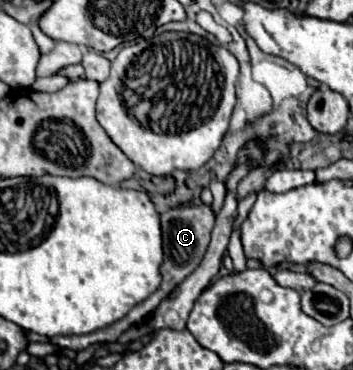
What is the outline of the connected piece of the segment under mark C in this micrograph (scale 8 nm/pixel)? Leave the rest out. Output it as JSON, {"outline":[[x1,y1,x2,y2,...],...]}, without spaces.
{"outline":[[199,204,195,208,185,208,185,210,169,210,165,214,161,214,161,228,163,228,163,252,165,252,165,264,161,266,161,274,163,274,163,282,159,286,159,290,155,290,145,302,137,304,123,320,111,324,107,330,97,330,93,334,83,334,83,336,55,336,51,338,53,344,61,346,61,348,71,348,75,352,79,350,85,350,87,346,95,344,95,342,115,342,129,326,135,326,139,324,145,316,149,316,169,294,175,286,179,286,203,260,205,256,205,250,211,242,211,230,213,230,213,224,215,224,215,214,211,208]]}

